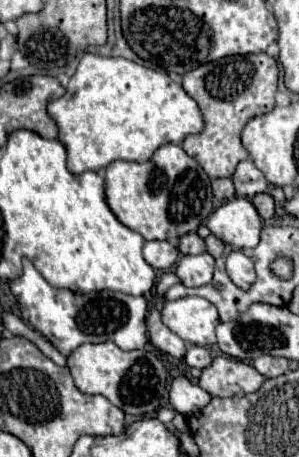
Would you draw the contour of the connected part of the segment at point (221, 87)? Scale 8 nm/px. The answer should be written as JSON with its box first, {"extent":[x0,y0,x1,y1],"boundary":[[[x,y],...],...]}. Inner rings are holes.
{"extent":[181,53,277,179],"boundary":[[[267,53],[233,55],[217,59],[211,63],[203,63],[183,75],[181,85],[197,101],[205,119],[205,129],[197,135],[185,137],[181,147],[203,167],[203,171],[211,179],[231,177],[237,163],[249,157],[249,153],[241,145],[241,131],[251,117],[269,113],[275,107],[277,77],[277,61]]]}

